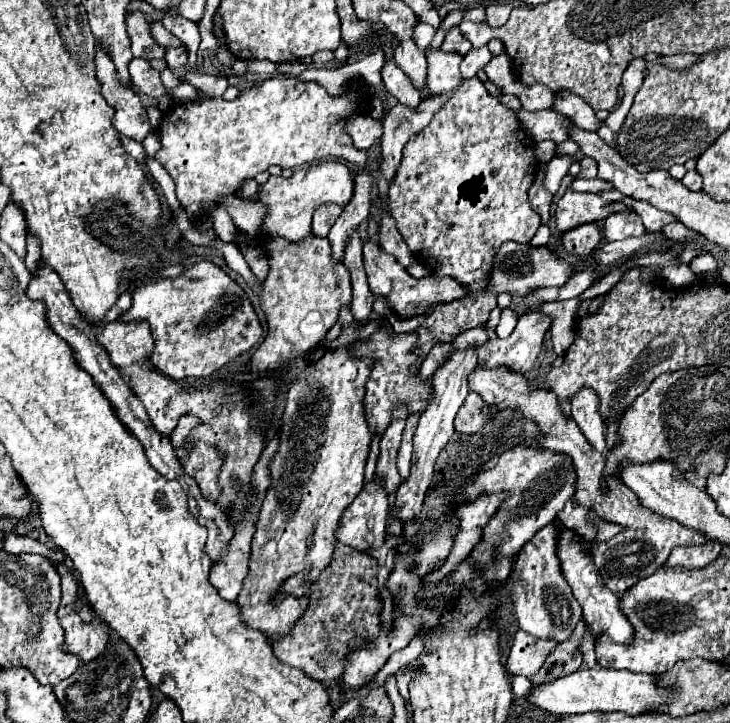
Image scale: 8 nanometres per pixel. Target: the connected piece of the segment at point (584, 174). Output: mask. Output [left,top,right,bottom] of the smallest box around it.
[578,158,596,180]

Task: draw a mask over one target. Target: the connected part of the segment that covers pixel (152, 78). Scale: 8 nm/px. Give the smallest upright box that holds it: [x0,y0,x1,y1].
[130,58,170,110]

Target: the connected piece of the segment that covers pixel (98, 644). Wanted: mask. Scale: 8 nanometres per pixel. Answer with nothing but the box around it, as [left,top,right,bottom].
[58,566,110,664]

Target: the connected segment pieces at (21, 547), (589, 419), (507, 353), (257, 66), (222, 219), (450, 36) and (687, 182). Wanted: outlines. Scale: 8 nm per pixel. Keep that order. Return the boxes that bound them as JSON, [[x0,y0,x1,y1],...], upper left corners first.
[[4,532,62,558],[572,388,606,450],[476,312,550,374],[248,60,276,76],[212,206,234,242],[440,28,472,56],[682,170,702,190]]

